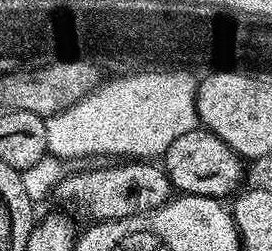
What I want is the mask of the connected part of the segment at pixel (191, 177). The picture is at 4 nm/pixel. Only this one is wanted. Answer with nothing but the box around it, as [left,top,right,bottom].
[164,129,243,197]

